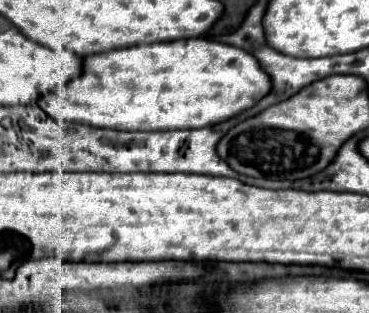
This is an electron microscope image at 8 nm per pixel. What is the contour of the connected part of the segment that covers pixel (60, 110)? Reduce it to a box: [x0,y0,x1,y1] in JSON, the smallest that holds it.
[37,38,271,130]

